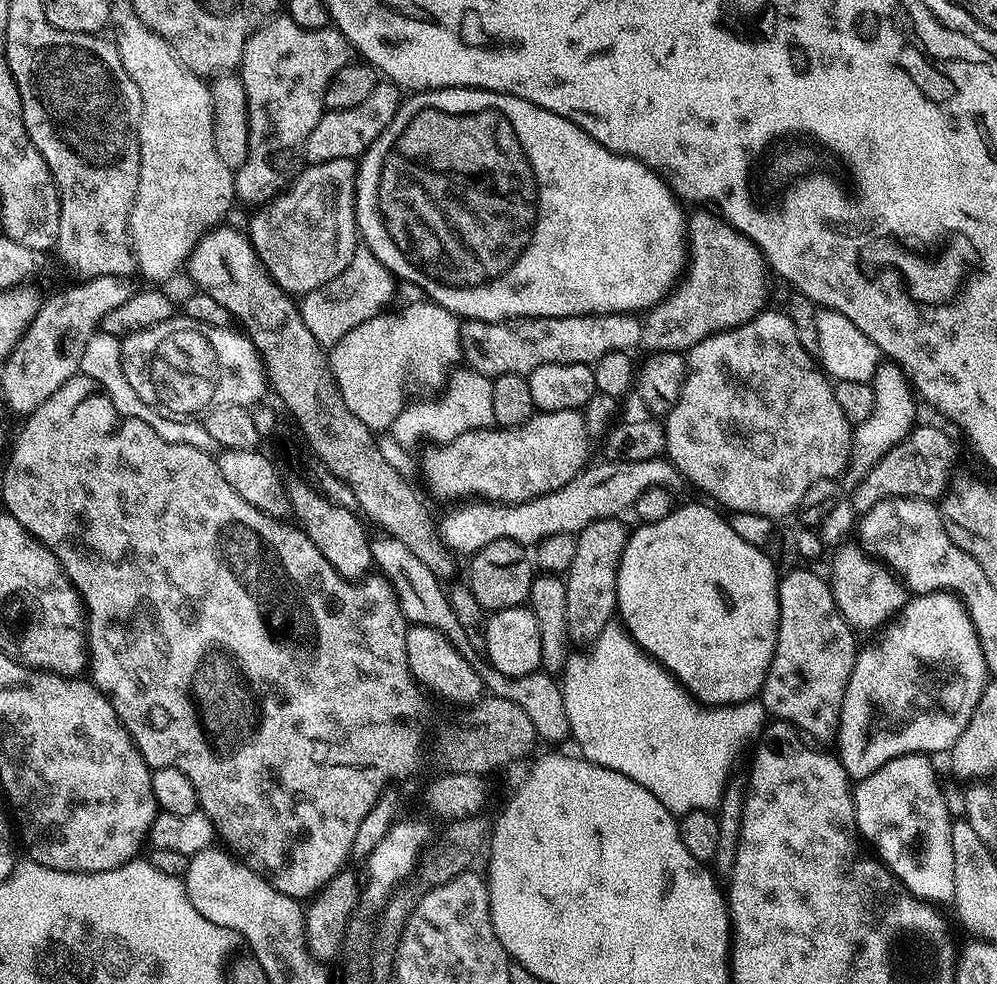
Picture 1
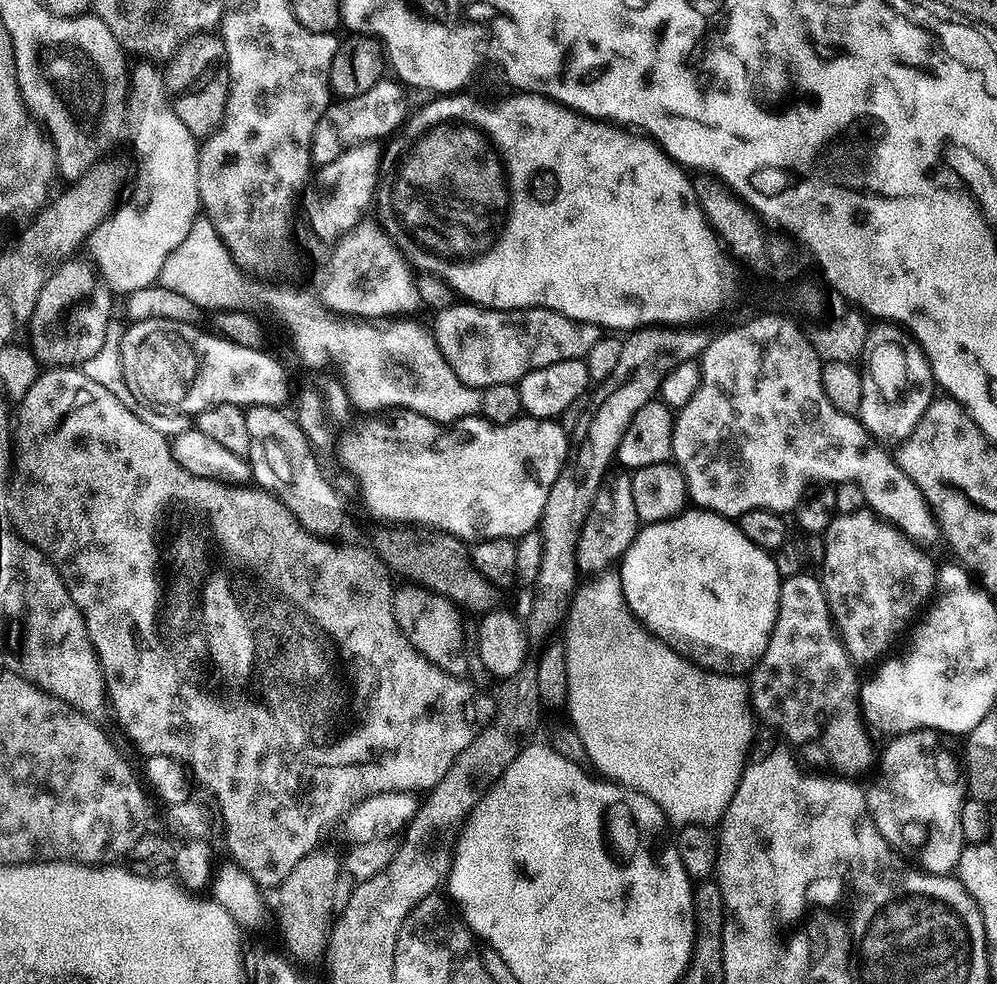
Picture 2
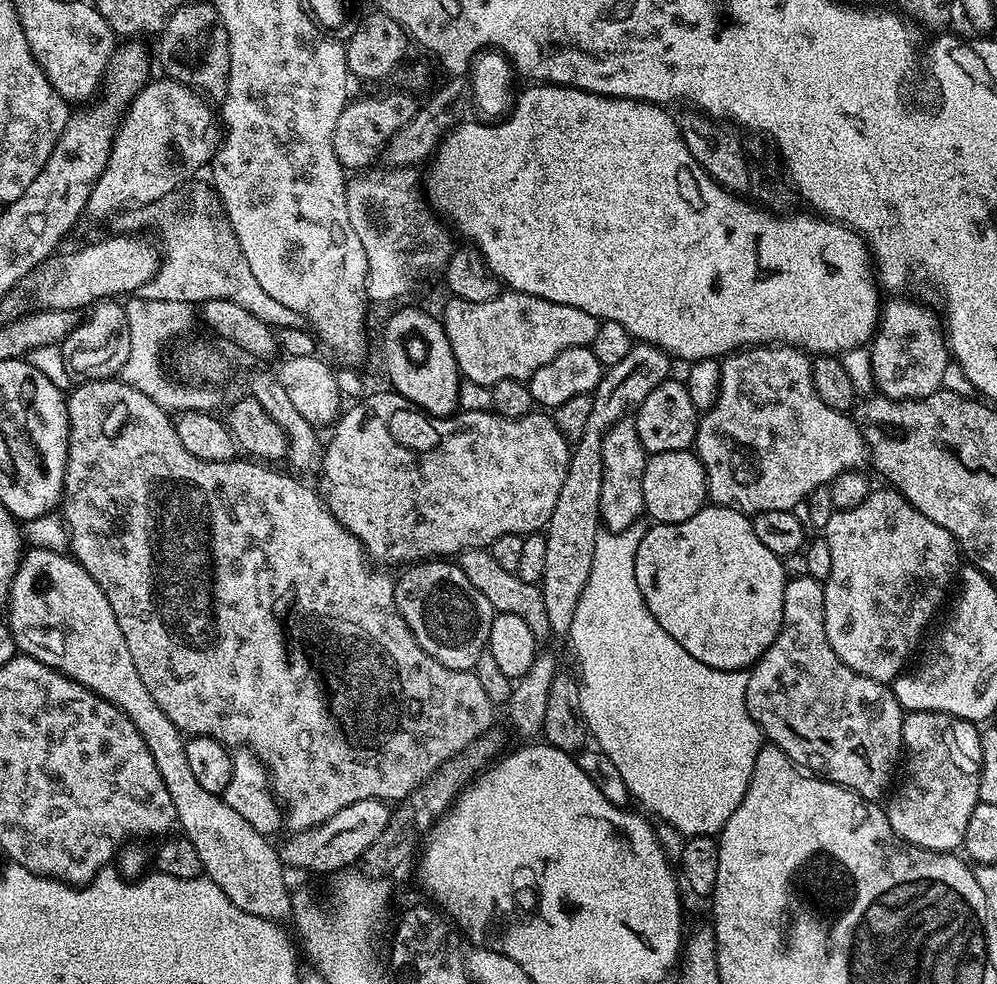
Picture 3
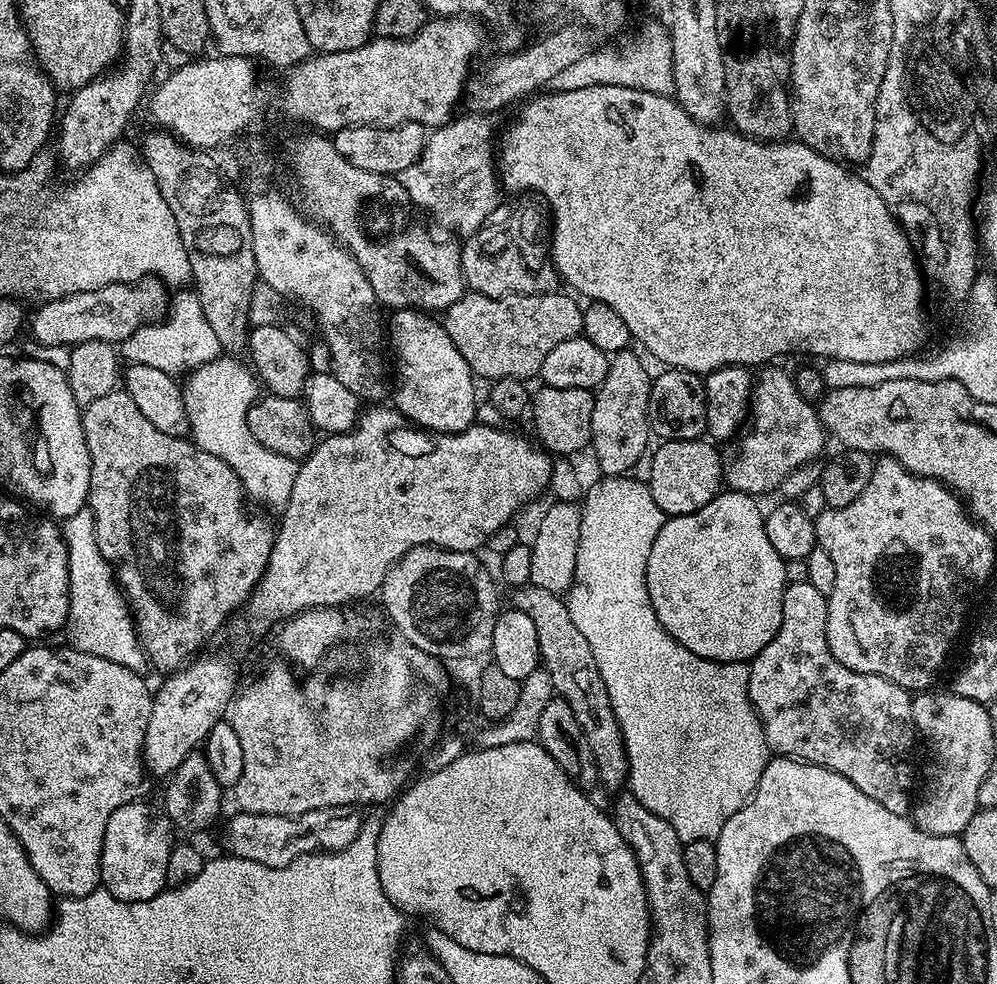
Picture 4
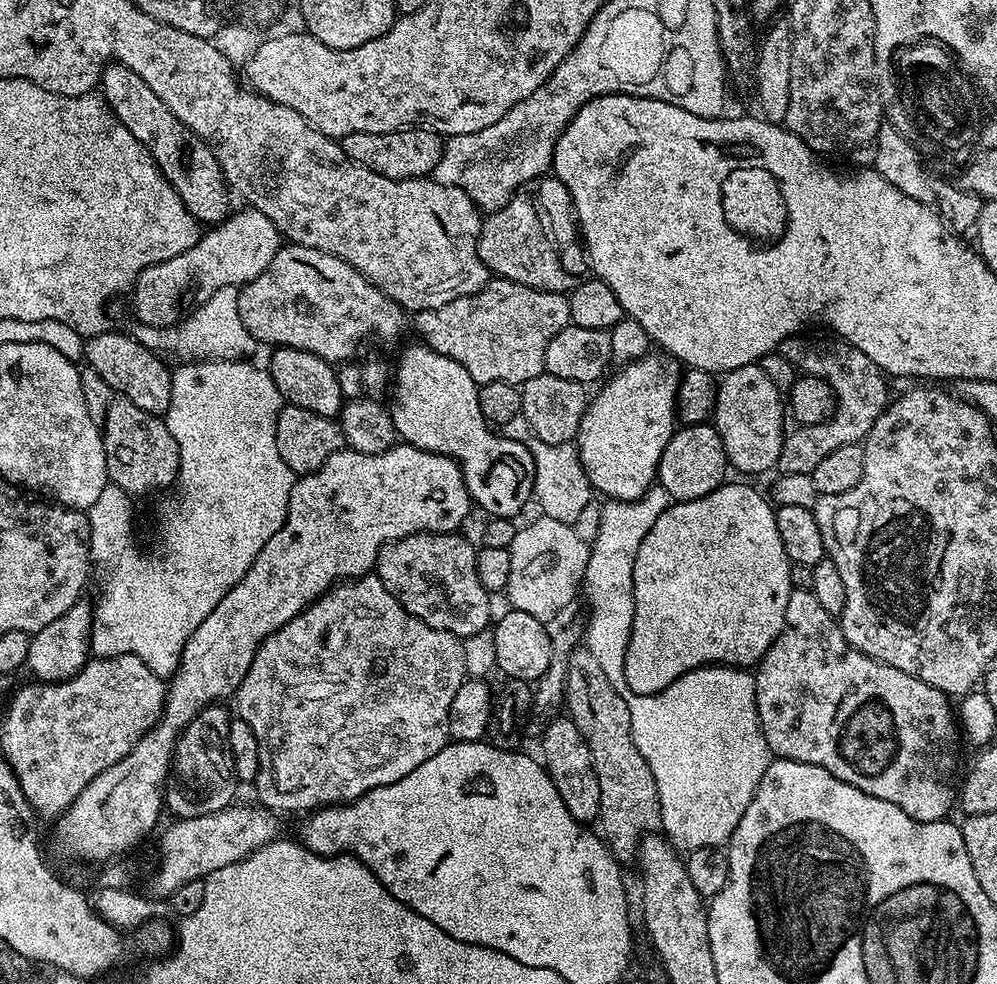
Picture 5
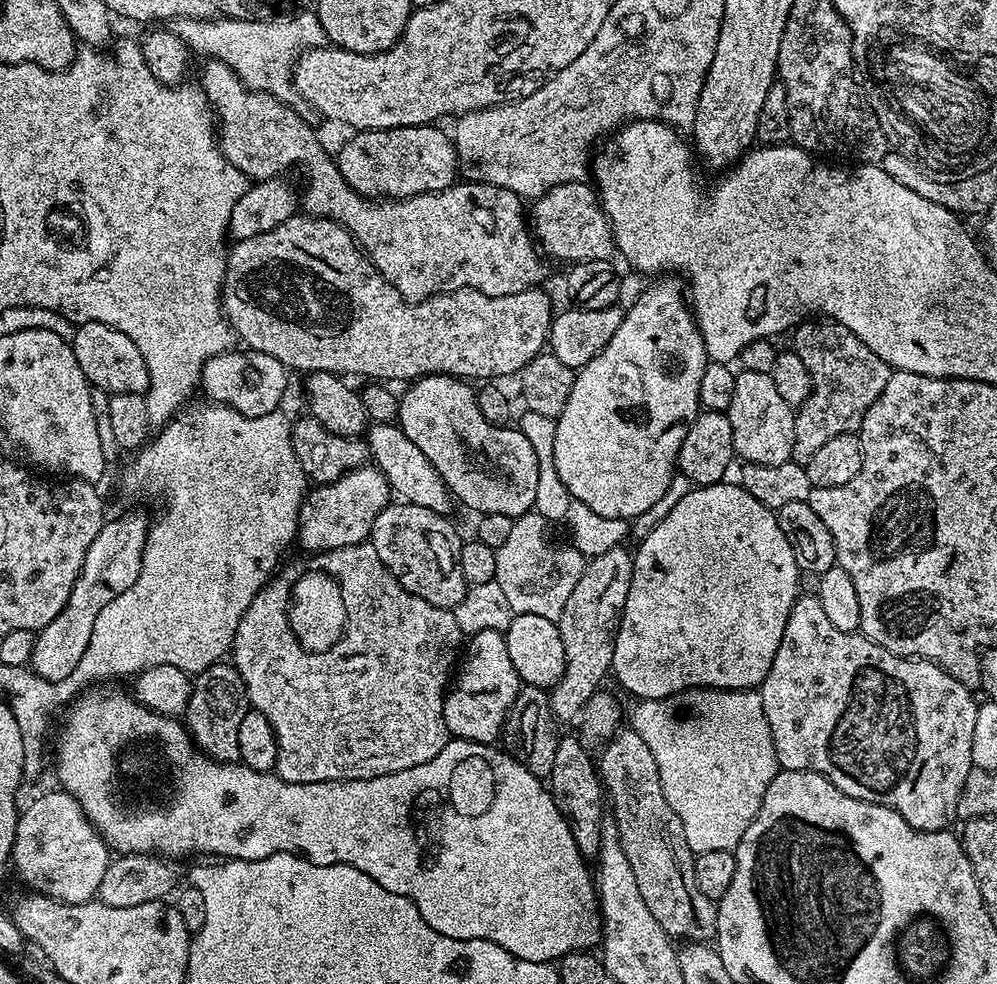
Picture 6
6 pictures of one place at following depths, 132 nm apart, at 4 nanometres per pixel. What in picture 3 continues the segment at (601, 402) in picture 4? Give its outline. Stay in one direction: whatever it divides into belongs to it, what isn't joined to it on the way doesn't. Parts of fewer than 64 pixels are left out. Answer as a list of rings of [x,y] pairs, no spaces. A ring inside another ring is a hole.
[[[625,418],[604,435],[602,442],[602,494],[600,522],[609,532],[626,531],[645,515],[642,502],[642,474],[646,470],[649,453],[638,438],[635,419]]]

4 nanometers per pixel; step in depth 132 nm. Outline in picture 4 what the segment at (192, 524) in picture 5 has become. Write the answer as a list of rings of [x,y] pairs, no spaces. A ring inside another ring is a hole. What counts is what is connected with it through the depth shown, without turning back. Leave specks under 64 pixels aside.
[[[221,354],[187,373],[182,387],[192,443],[222,458],[235,470],[249,501],[257,500],[268,508],[283,510],[290,502],[290,490],[294,490],[298,464],[282,454],[274,454],[274,450],[266,450],[250,434],[248,411],[258,399],[257,373],[243,359]],[[87,507],[78,510],[78,514],[63,521],[64,545],[68,551],[68,623],[66,633],[71,647],[79,652],[92,652],[98,658],[118,662],[130,670],[143,673],[149,667],[148,655],[136,637],[136,621],[132,618],[132,609],[124,599],[116,583],[112,565],[98,550],[94,534],[94,518]]]

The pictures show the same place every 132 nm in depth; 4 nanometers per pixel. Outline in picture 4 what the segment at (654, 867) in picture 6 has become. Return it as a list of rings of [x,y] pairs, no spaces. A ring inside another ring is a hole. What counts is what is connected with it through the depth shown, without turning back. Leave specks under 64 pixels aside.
[[[531,582],[513,587],[511,592],[511,607],[527,614],[534,622],[534,630],[538,630],[542,667],[550,674],[553,693],[559,699],[570,702],[570,710],[574,710],[574,718],[578,718],[578,726],[582,726],[582,734],[586,734],[586,742],[590,742],[590,750],[594,750],[599,783],[608,788],[623,789],[628,779],[624,735],[611,706],[606,684],[598,672],[593,651],[585,635],[574,626],[565,597],[550,590],[542,590],[542,586]]]

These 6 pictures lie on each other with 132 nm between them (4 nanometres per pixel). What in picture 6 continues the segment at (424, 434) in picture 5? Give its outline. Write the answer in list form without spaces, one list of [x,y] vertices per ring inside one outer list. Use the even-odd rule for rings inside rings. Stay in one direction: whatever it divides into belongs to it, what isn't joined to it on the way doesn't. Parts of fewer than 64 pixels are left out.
[[[439,374],[421,376],[419,380],[411,381],[405,388],[408,389],[399,397],[398,423],[400,429],[404,431],[406,438],[410,438],[410,442],[414,442],[414,446],[418,446],[418,450],[422,450],[422,454],[426,454],[426,458],[430,458],[434,470],[438,470],[438,474],[444,479],[444,485],[447,486],[448,491],[452,493],[459,503],[461,500],[466,507],[473,508],[476,514],[506,514],[513,518],[524,516],[527,512],[535,509],[534,494],[538,490],[538,457],[534,454],[534,446],[530,446],[526,434],[522,434],[519,427],[486,422],[486,418],[482,418],[482,410],[478,410],[473,385],[455,376],[441,376]]]

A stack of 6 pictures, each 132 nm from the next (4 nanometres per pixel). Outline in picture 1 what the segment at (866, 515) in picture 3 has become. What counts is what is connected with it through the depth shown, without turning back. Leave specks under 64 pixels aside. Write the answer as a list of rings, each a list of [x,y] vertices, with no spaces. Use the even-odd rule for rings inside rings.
[[[848,542],[835,551],[832,560],[830,583],[834,602],[841,616],[853,629],[872,628],[879,630],[904,608],[910,593],[903,583],[887,567],[867,555],[863,548]]]

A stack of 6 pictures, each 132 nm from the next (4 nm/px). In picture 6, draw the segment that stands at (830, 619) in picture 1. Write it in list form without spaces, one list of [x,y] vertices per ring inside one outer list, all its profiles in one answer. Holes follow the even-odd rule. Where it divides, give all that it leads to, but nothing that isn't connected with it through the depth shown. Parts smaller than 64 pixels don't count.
[[[797,595],[794,606],[790,610],[790,618],[786,618],[786,630],[782,630],[782,642],[778,642],[778,654],[774,654],[774,662],[770,662],[770,674],[766,674],[766,678],[761,682],[758,689],[762,698],[762,710],[766,710],[766,722],[770,726],[770,734],[774,738],[774,750],[776,751],[776,762],[781,769],[798,770],[799,772],[811,770],[822,774],[830,782],[834,782],[834,786],[838,786],[838,790],[842,790],[842,794],[850,794],[850,798],[858,798],[862,802],[870,802],[878,806],[886,806],[890,810],[894,810],[902,818],[906,818],[906,822],[910,826],[914,826],[920,832],[943,832],[949,827],[951,820],[957,819],[956,811],[958,810],[958,794],[962,794],[962,782],[966,782],[966,774],[970,774],[972,766],[972,747],[974,746],[974,722],[978,718],[978,700],[975,700],[973,689],[962,686],[962,682],[958,682],[958,678],[950,678],[950,674],[946,674],[946,670],[942,670],[940,665],[932,663],[931,660],[922,660],[911,656],[899,656],[890,650],[886,650],[882,646],[878,646],[873,640],[860,632],[843,632],[838,630],[838,626],[830,626],[830,621],[826,619],[826,614],[822,611],[822,602],[818,602],[816,596]]]

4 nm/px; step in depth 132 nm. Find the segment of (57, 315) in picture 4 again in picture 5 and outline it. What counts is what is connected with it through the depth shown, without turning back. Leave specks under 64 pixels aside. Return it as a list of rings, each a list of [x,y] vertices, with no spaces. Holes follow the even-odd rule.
[[[244,206],[241,209],[241,212],[233,211],[223,223],[209,227],[201,235],[199,242],[190,246],[190,250],[169,260],[152,264],[138,273],[136,282],[130,289],[130,297],[132,296],[132,310],[137,316],[135,319],[139,323],[152,327],[173,327],[189,313],[201,308],[218,290],[239,289],[268,269],[270,262],[274,262],[274,254],[282,246],[280,231],[274,226],[274,222],[270,222],[270,218],[266,218],[266,214],[262,214],[257,208]]]

